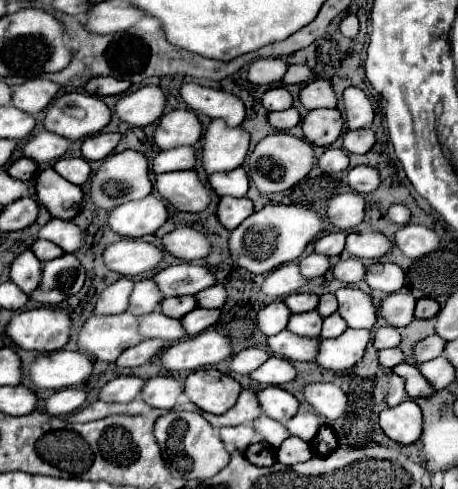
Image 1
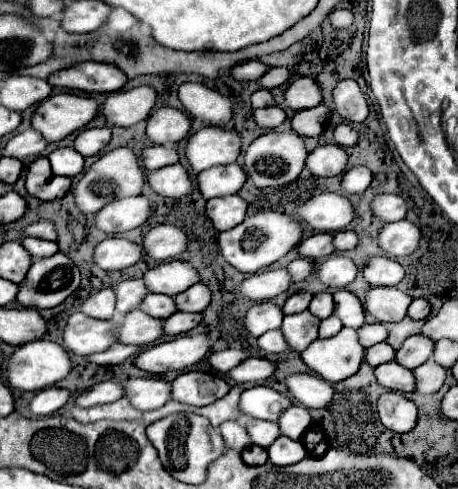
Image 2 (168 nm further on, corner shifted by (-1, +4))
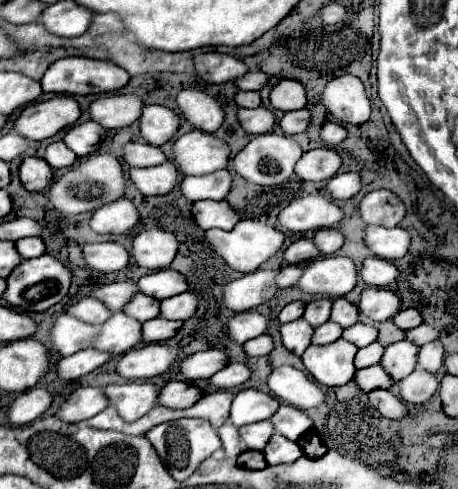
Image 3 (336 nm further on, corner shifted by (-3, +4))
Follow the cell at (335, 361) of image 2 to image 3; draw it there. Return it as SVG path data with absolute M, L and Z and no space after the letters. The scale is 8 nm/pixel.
M339 338L333 344L309 346L301 358L305 368L319 384L343 386L355 374L355 366L353 366L355 354L357 354L357 346Z

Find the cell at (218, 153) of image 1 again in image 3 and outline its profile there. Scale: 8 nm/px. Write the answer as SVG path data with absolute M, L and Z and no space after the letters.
M191 130L175 140L173 154L183 176L203 176L225 168L231 150L227 142L215 138L213 134Z

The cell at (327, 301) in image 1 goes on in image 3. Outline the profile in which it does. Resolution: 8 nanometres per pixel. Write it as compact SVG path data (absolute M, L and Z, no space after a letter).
M317 298L317 300L307 304L303 318L313 328L317 328L317 326L321 326L321 324L325 324L329 320L329 314L331 314L331 300L329 298Z

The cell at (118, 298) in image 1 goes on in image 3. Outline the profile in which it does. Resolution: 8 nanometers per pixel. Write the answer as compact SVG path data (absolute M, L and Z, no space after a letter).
M81 298L67 312L73 314L73 318L77 318L77 320L87 322L87 324L95 324L95 326L103 324L111 316L111 310L103 302L99 302L95 298Z

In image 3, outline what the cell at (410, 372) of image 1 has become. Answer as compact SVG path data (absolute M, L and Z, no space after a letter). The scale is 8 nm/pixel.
M379 364L371 366L371 368L357 370L355 376L353 376L353 380L365 392L371 392L375 388L391 388L393 386L393 380L389 378L389 374L385 370L381 370Z

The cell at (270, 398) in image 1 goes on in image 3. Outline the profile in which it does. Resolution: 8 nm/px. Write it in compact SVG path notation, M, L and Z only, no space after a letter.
M241 390L231 404L229 422L241 428L245 424L271 418L277 408L279 408L279 402L273 396L257 392L257 390Z

